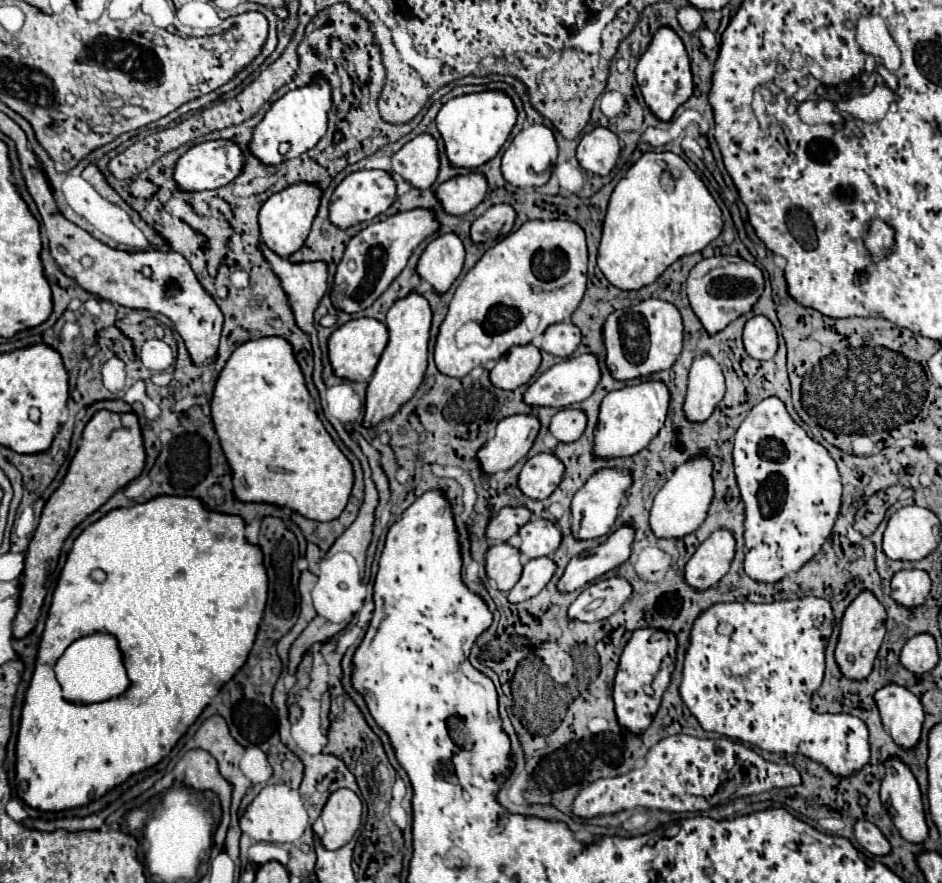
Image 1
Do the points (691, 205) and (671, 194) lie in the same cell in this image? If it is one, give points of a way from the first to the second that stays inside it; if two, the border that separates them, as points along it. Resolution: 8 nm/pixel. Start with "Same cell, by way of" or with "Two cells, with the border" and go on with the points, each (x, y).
Same cell, by way of (680, 202)

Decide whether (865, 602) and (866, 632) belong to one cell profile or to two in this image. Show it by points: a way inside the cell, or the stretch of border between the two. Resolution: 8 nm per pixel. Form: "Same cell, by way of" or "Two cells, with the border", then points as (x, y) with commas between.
Same cell, by way of (864, 617)

